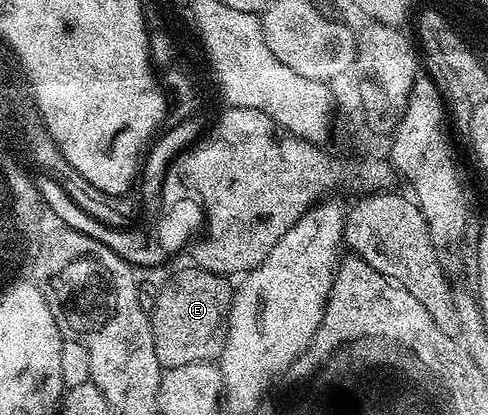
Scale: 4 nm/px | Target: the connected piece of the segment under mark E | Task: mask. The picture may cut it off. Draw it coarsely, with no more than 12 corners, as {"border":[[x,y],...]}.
{"border":[[189,268],[149,313],[163,370],[217,362],[234,289]]}

